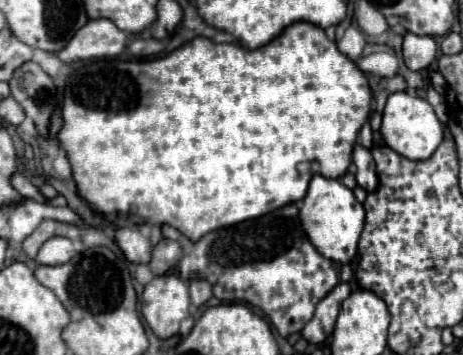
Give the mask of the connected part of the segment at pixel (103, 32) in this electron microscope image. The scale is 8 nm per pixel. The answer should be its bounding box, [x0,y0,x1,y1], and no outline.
[55,19,127,63]

